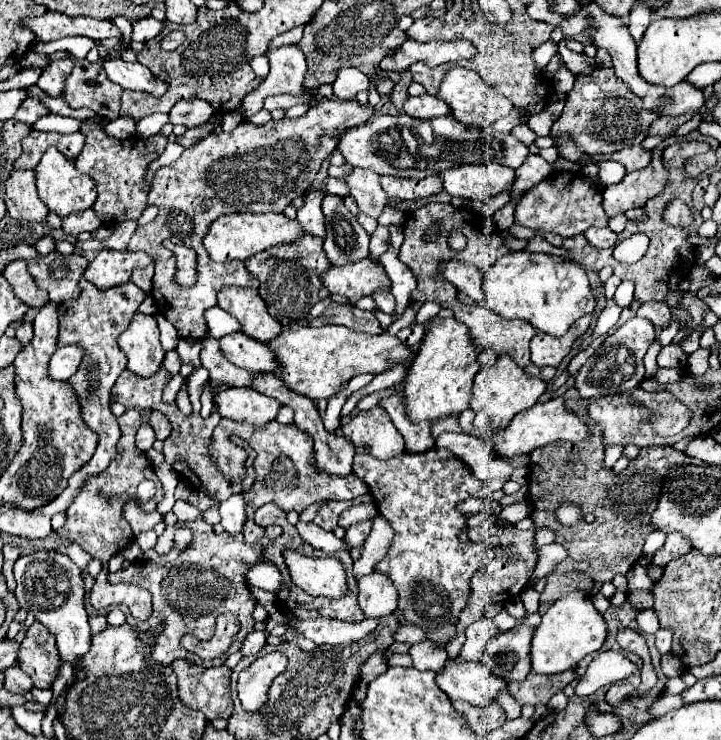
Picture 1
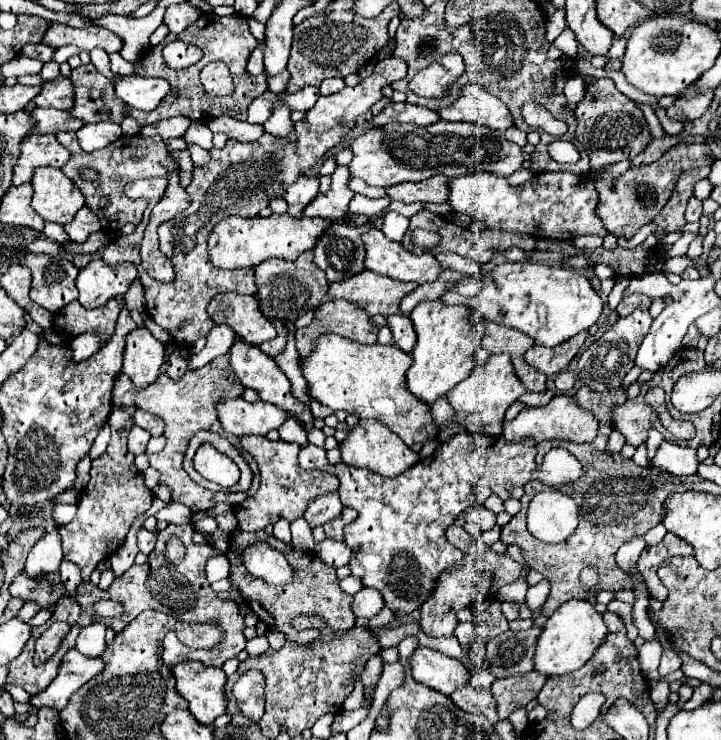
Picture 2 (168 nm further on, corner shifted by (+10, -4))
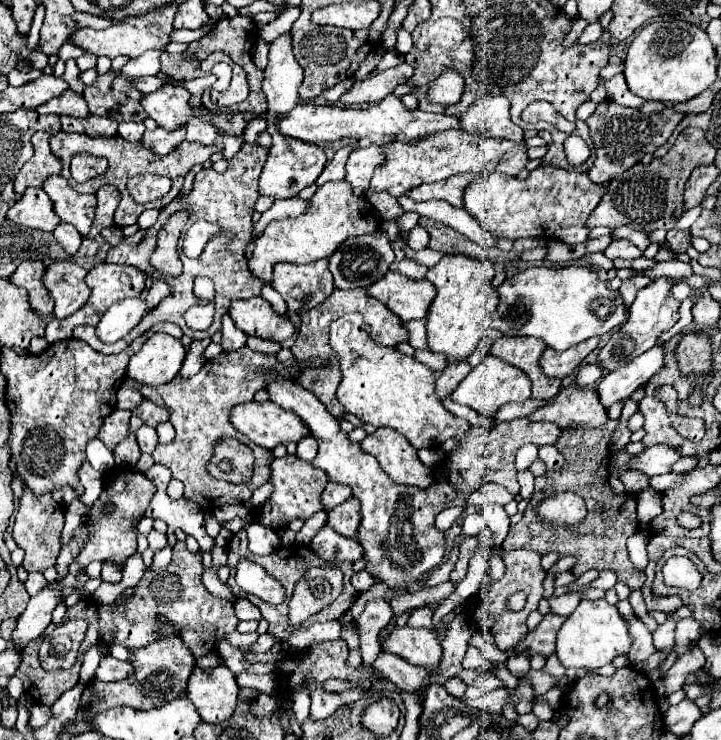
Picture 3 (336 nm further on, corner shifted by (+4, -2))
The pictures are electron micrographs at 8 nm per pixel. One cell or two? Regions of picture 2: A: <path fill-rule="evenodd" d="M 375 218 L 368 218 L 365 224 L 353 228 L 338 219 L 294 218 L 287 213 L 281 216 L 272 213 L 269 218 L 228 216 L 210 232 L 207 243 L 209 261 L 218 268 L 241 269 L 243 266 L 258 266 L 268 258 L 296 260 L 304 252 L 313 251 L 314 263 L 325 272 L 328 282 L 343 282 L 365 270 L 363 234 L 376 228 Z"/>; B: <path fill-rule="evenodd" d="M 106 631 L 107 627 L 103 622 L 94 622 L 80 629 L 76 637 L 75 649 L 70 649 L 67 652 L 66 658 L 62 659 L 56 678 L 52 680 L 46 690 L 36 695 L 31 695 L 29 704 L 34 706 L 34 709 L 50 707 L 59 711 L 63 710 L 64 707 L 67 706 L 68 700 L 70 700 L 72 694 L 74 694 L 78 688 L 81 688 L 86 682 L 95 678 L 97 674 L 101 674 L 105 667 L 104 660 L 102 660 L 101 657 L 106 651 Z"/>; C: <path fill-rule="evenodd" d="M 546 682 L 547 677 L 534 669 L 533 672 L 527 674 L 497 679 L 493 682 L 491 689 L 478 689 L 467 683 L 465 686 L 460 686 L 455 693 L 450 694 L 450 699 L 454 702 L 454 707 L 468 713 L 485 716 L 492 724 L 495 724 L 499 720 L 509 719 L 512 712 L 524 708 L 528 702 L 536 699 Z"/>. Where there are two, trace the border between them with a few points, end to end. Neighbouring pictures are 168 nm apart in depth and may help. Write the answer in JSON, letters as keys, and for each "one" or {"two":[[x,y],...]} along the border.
{"A":{"two":[[341,222],[335,222],[330,225],[317,239],[313,250]]},"B":{"two":[[74,649],[77,649],[86,656],[100,657]]},"C":{"two":[[491,689],[491,694],[496,702],[496,714],[499,719]]}}

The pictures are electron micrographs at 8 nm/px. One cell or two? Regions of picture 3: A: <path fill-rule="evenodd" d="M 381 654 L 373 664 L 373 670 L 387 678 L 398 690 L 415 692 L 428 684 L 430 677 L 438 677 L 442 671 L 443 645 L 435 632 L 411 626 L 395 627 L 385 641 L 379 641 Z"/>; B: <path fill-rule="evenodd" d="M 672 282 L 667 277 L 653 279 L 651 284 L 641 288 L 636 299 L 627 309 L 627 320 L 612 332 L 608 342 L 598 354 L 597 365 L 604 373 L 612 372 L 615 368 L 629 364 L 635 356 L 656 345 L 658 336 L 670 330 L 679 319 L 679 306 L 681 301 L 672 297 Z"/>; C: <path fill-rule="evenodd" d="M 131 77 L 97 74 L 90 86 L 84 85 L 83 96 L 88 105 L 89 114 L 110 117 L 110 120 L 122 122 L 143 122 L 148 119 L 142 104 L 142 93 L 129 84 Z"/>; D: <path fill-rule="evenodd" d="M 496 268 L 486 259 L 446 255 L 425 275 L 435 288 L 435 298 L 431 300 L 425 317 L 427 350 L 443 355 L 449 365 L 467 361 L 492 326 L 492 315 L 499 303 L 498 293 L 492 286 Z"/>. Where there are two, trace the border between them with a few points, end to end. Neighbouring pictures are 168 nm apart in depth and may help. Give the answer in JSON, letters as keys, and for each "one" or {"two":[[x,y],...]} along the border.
{"A":{"two":[[382,650],[399,655],[414,666],[420,666],[431,676]]},"B":"one","C":"one","D":"one"}

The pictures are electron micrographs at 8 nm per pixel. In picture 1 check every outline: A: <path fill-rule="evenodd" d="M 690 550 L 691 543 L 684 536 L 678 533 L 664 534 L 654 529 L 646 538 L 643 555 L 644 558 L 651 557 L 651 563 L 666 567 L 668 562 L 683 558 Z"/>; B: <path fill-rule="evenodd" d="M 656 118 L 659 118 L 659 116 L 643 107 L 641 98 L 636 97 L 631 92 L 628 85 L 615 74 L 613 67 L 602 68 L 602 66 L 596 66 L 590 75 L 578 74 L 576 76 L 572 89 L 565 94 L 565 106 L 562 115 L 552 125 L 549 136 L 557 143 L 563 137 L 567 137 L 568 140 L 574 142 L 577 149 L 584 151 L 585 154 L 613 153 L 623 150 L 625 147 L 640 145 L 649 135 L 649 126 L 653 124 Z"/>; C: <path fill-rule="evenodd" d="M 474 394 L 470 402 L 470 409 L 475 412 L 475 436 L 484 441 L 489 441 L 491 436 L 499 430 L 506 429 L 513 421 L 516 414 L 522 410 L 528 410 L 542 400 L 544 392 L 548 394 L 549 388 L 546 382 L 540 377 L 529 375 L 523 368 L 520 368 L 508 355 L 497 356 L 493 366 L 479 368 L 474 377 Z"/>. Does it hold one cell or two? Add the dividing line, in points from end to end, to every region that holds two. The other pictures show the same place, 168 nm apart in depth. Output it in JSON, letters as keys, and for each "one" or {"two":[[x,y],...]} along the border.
{"A":{"two":[[667,534],[664,542],[653,554],[653,557]]},"B":"one","C":"one"}

